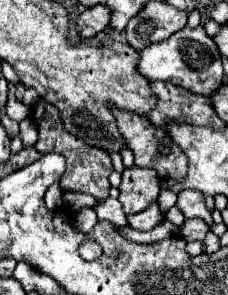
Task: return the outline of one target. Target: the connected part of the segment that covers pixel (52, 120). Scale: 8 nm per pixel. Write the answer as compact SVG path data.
M38 98L30 106L30 120L38 128L38 142L34 144L34 148L38 152L58 152L58 154L64 154L66 156L66 172L62 174L60 188L64 192L66 190L86 192L86 194L92 194L98 202L104 202L108 198L108 192L110 192L108 176L114 170L112 168L110 154L106 150L100 150L100 148L94 148L94 146L86 146L82 140L74 138L74 134L66 132L66 128L62 126L62 120L58 116L58 108L54 108L52 104L48 104L42 98Z

